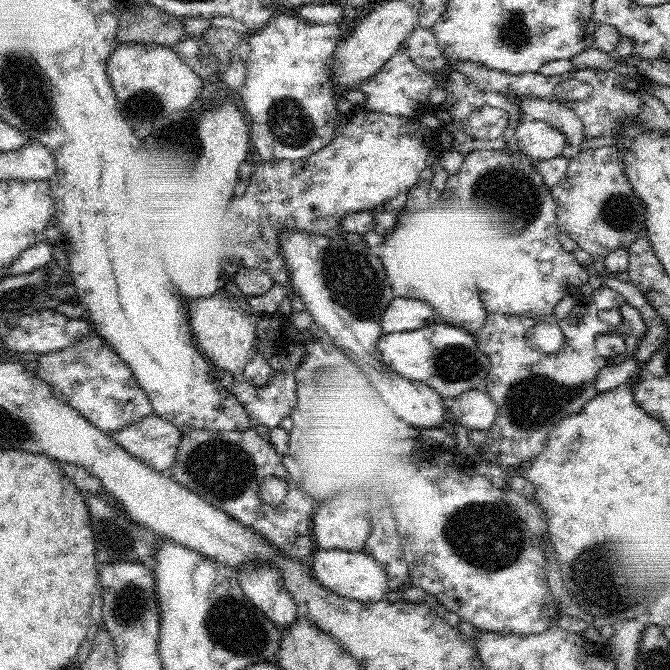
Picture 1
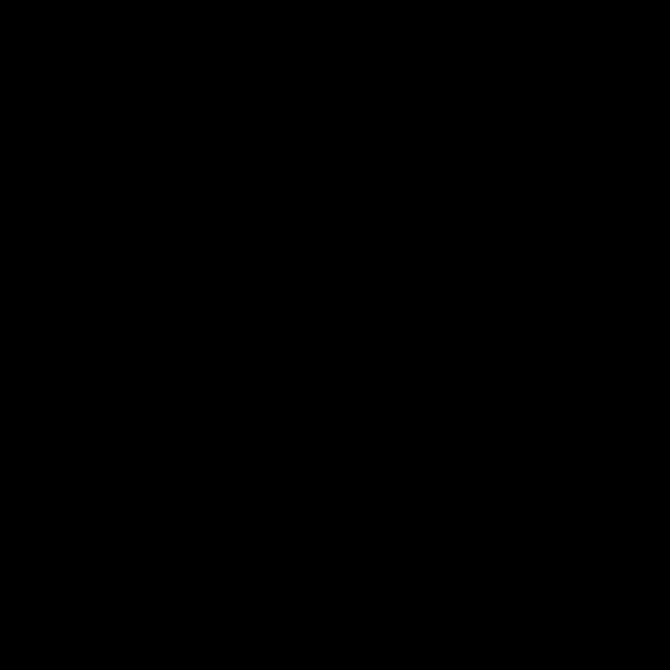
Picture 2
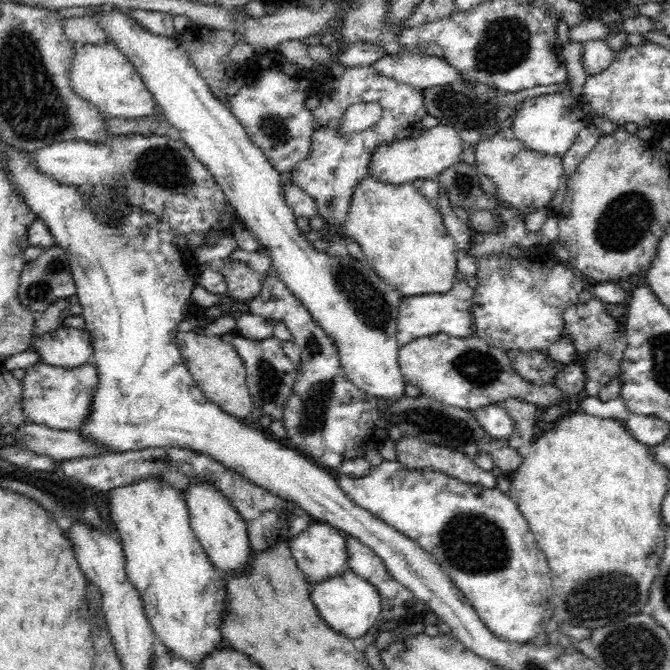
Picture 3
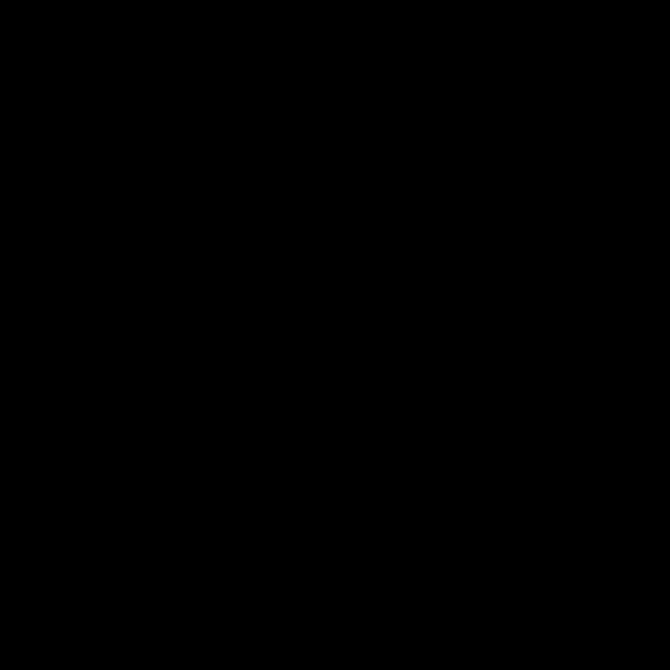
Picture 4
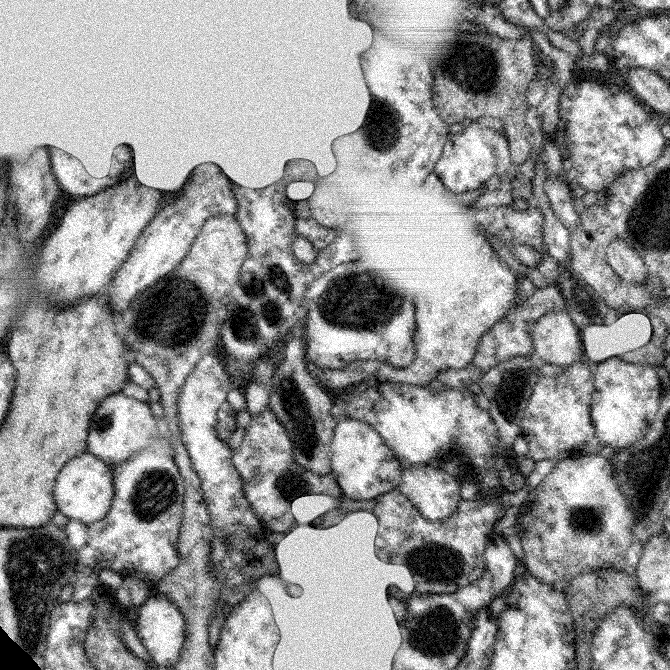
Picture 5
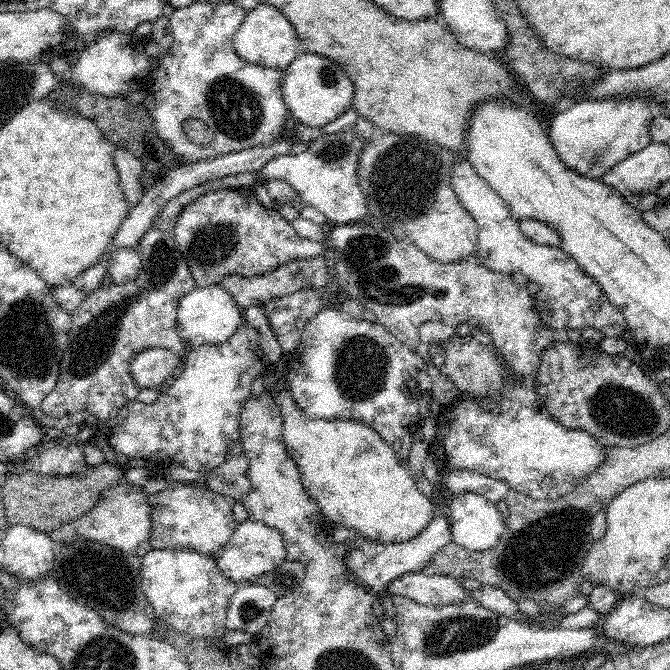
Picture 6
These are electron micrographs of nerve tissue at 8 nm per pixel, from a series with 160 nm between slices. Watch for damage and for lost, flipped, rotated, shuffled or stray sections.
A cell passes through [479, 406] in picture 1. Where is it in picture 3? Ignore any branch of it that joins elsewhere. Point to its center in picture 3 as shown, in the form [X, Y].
[495, 420]

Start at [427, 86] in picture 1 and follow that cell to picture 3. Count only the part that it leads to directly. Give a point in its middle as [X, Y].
[337, 164]

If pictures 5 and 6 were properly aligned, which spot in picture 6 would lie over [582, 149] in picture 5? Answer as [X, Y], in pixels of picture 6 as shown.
[439, 627]

